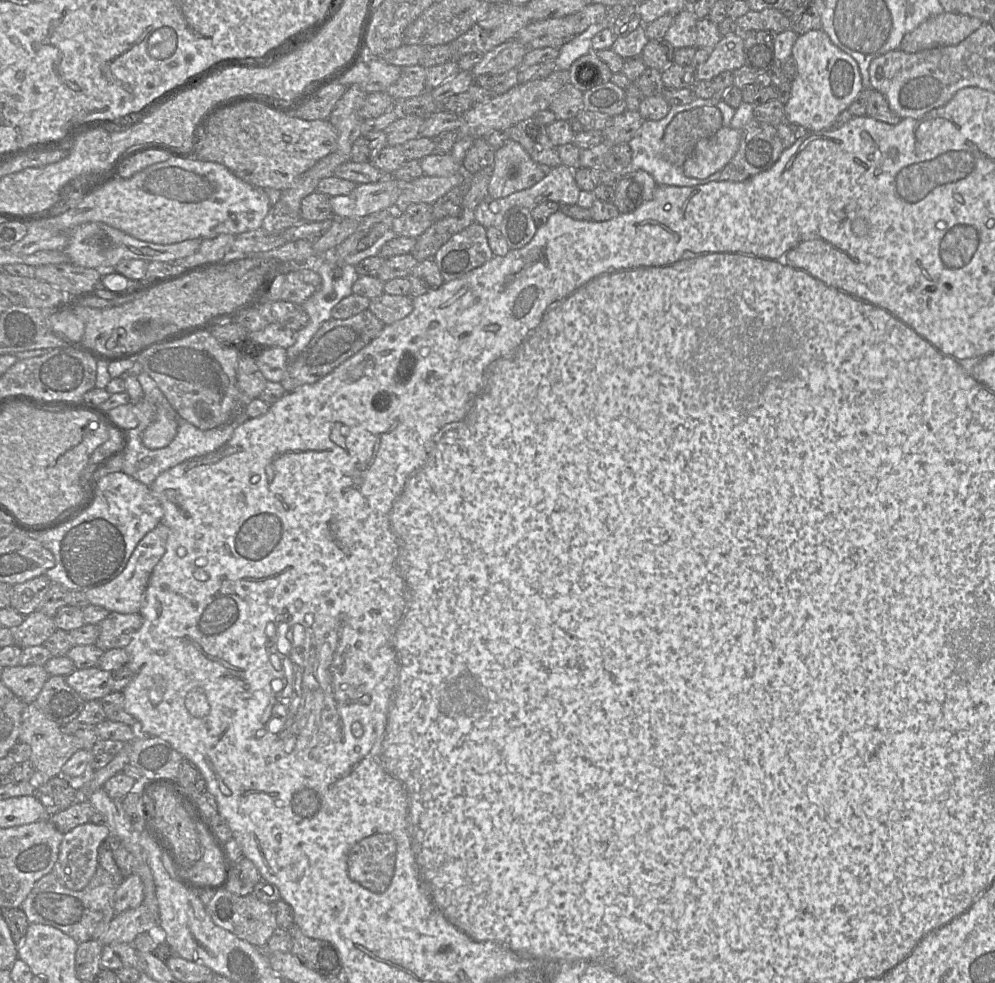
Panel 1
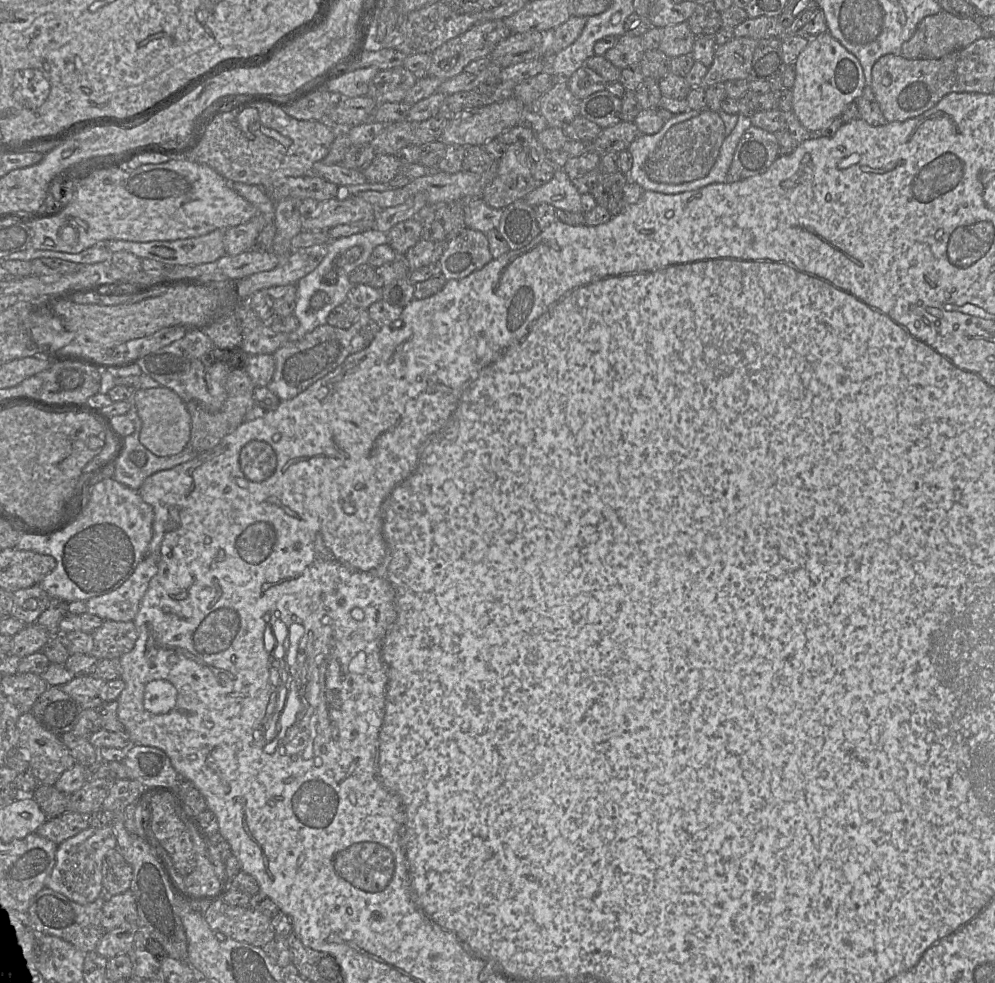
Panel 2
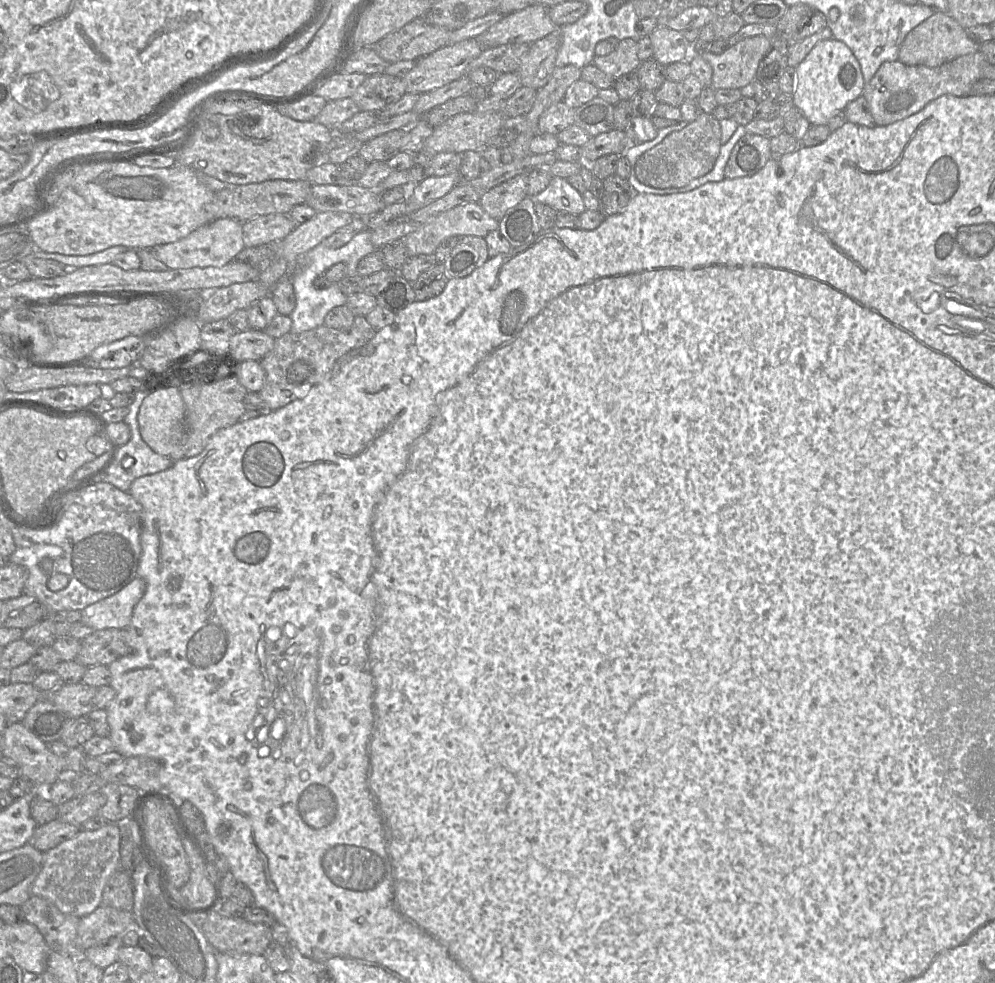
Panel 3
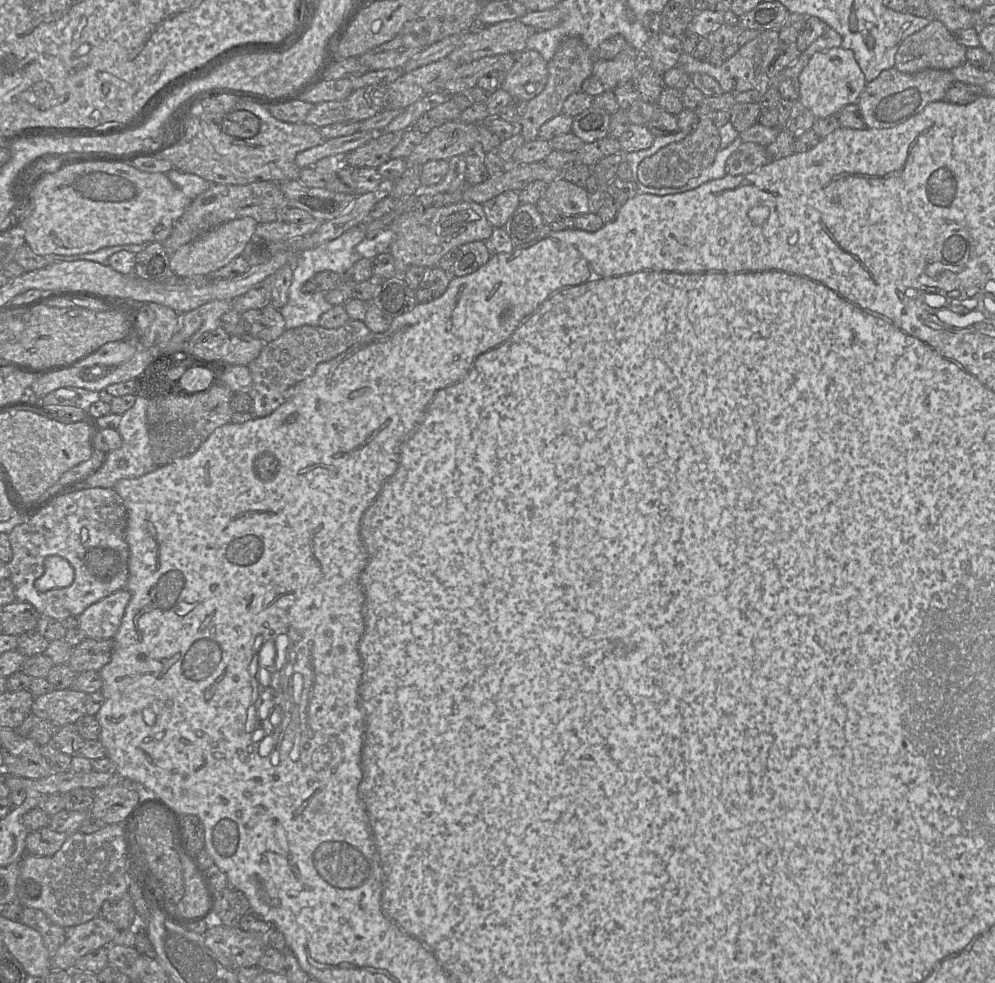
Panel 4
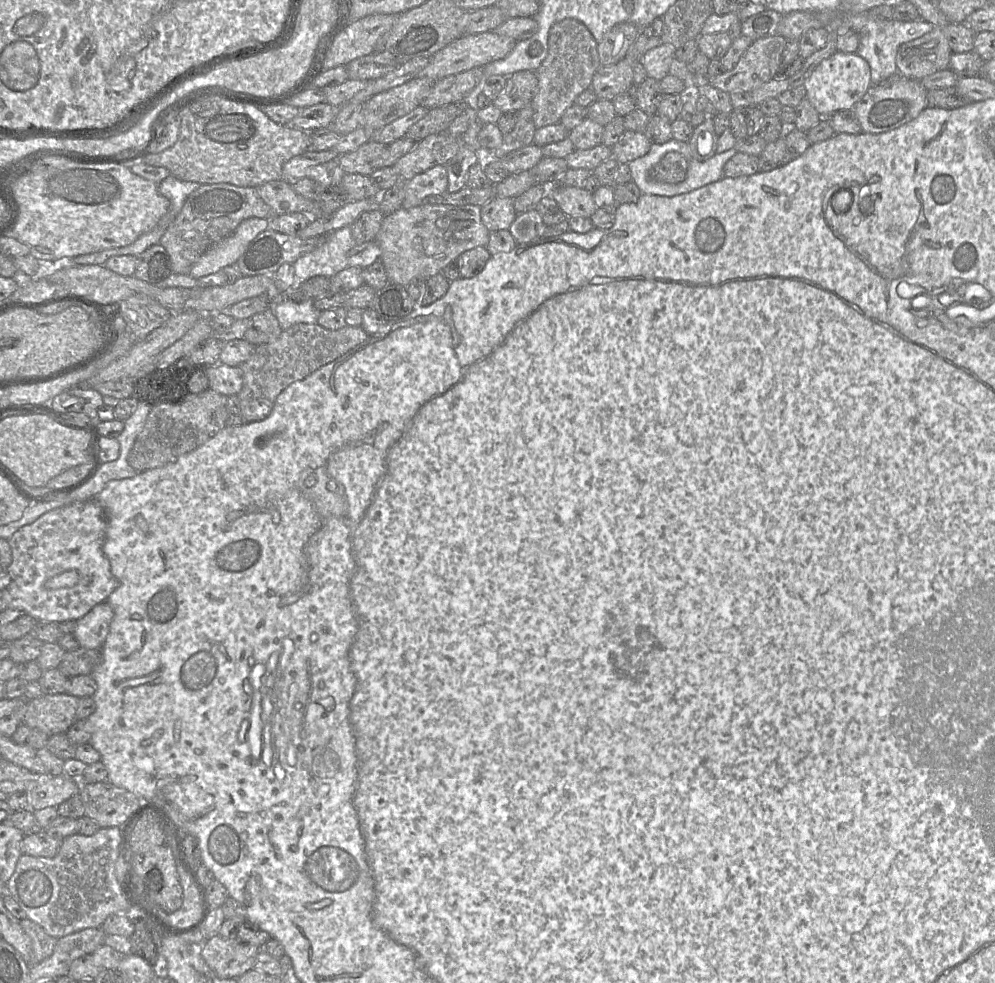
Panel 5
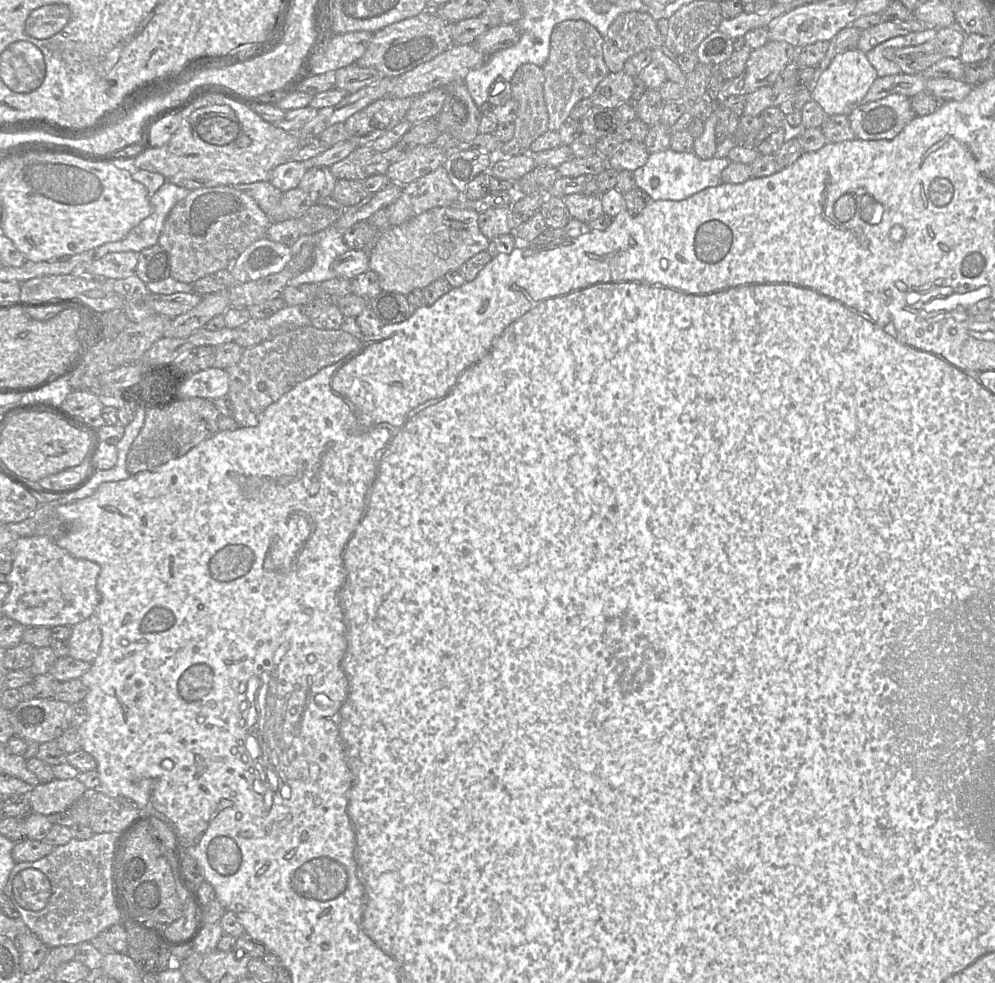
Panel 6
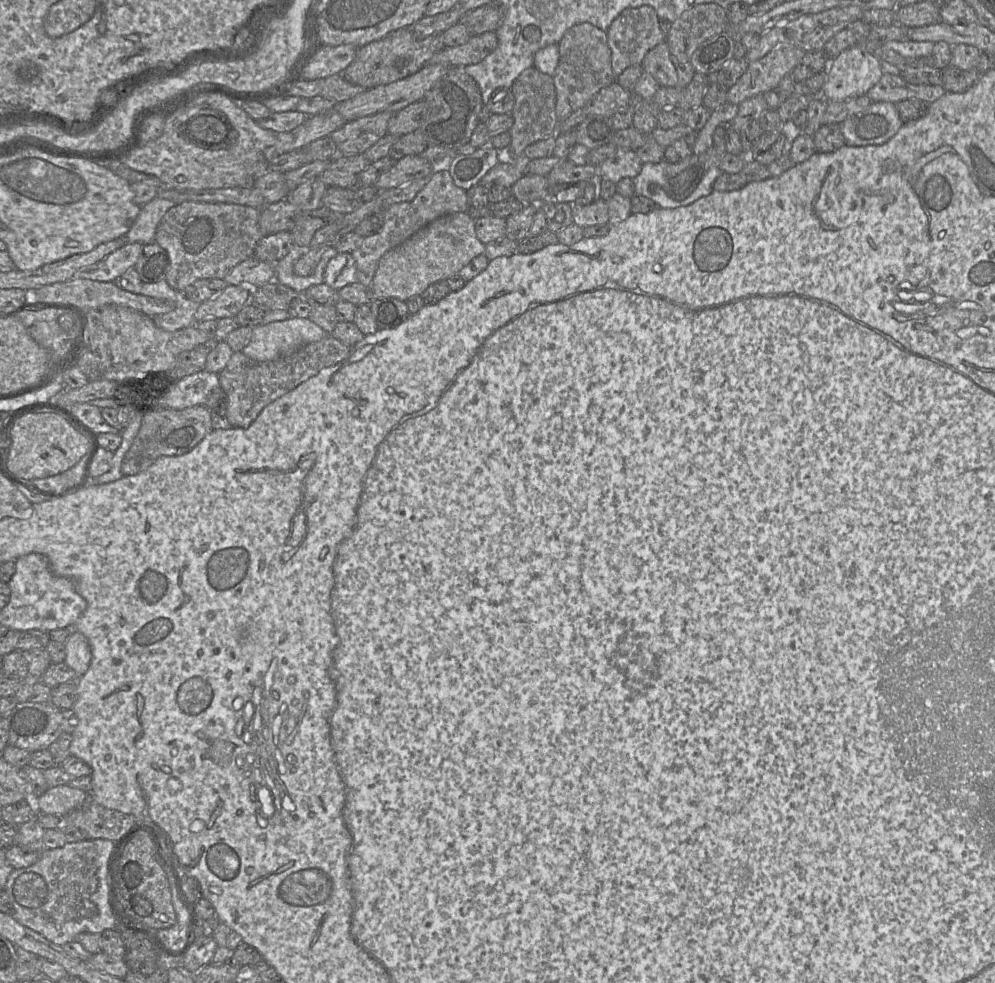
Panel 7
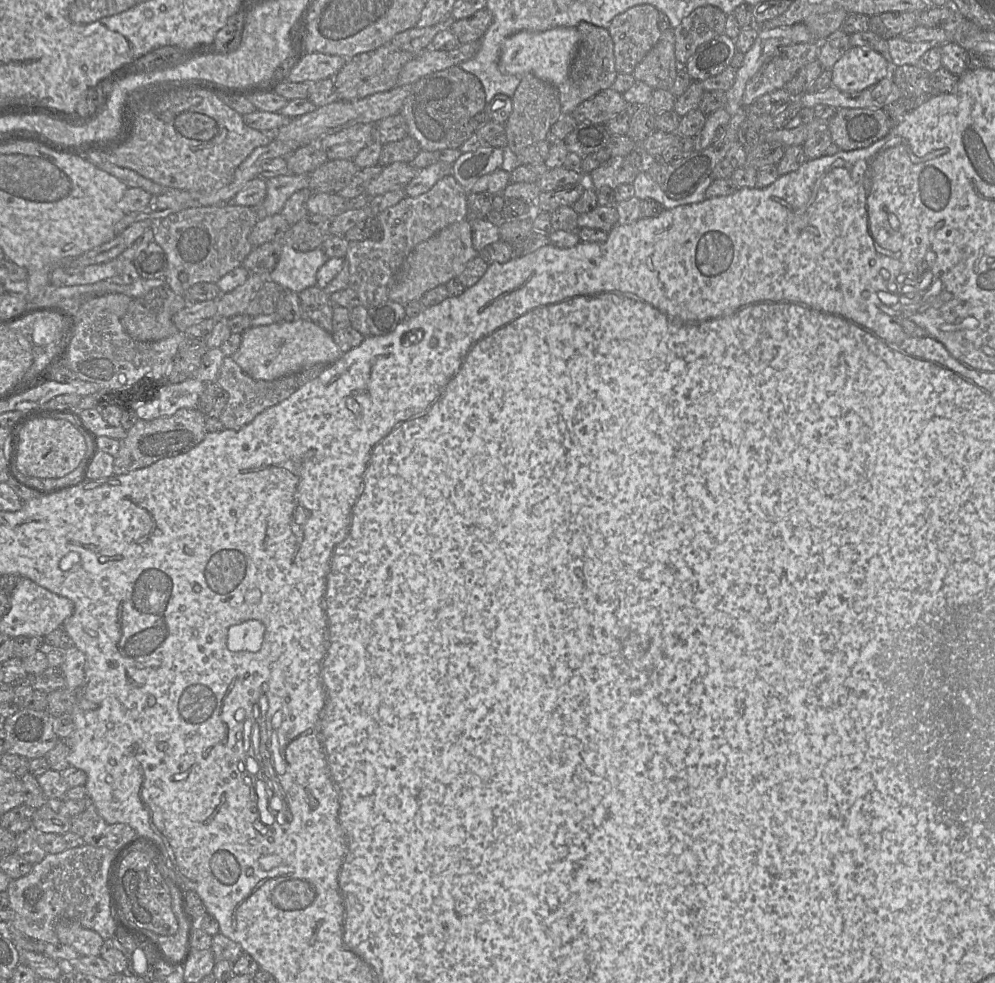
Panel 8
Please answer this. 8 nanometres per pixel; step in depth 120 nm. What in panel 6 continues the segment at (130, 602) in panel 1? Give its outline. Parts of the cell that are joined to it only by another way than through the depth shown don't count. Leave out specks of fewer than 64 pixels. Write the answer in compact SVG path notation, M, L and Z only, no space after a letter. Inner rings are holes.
M94 614L71 627L68 639L69 655L77 660L92 663L98 656L102 643L102 632Z

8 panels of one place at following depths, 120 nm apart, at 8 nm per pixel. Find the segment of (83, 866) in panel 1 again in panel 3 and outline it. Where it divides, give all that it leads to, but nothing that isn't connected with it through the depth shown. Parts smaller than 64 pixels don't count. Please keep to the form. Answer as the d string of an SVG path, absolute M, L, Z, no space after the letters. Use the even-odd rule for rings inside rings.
M107 823L95 831L81 829L75 837L43 852L42 855L42 868L31 886L31 896L45 898L63 913L82 918L101 905L105 885L119 870L119 825Z

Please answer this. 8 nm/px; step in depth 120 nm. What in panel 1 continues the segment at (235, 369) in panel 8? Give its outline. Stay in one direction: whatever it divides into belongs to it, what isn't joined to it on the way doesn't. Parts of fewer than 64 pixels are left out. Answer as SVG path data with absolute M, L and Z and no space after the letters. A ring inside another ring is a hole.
M368 309L347 319L330 319L325 321L304 350L288 363L284 378L280 382L286 392L319 381L346 360L357 354L376 338L384 324Z

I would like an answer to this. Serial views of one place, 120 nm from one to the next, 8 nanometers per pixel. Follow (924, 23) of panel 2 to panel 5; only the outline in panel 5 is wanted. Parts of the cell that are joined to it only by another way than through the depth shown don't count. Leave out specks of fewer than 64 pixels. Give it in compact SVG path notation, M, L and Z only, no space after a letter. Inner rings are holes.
M942 28L901 44L896 54L898 74L921 80L937 71L948 69L952 55Z

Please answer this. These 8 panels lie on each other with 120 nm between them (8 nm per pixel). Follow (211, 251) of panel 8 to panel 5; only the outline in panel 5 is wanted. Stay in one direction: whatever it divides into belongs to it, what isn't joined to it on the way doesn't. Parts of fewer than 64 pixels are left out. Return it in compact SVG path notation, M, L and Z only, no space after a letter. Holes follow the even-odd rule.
M228 183L201 185L186 199L181 211L166 229L159 244L167 251L172 273L188 275L192 265L213 245L230 236L239 224L249 218L270 220L271 208L262 200L255 187L238 187Z

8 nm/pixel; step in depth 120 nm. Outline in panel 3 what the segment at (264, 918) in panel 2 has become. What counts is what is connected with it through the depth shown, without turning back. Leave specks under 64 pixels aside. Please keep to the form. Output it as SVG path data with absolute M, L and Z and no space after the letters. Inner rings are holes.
M219 911L208 914L201 930L216 952L232 956L264 955L272 943L271 927L261 923L248 922L243 917L225 917Z

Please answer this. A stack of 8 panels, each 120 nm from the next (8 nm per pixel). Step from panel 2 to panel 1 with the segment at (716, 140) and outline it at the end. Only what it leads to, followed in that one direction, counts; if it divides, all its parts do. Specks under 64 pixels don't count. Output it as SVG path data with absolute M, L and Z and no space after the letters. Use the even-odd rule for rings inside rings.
M699 106L679 112L668 124L662 138L662 157L681 166L698 142L723 127L723 116L716 106Z

